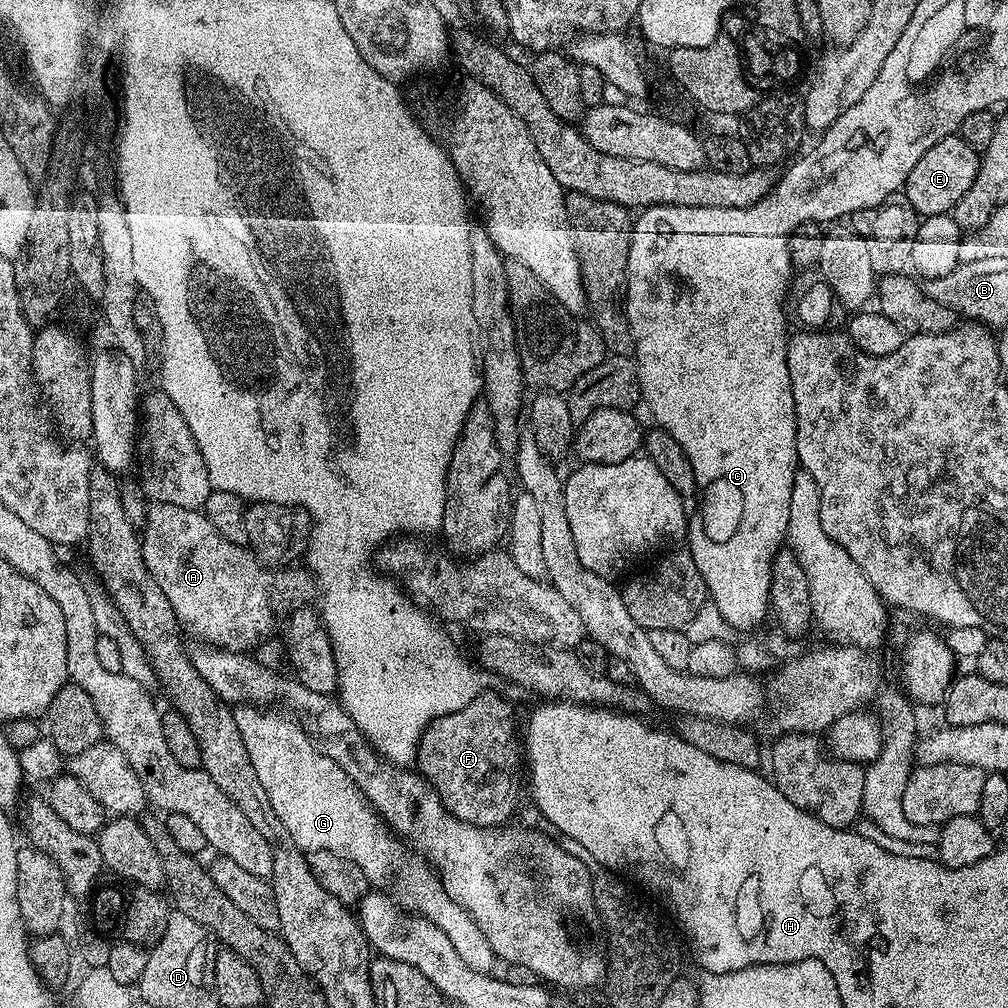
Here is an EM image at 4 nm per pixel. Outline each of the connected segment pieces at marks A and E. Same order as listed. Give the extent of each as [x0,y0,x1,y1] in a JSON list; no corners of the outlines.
[[142,504,314,653],[902,134,981,218]]

